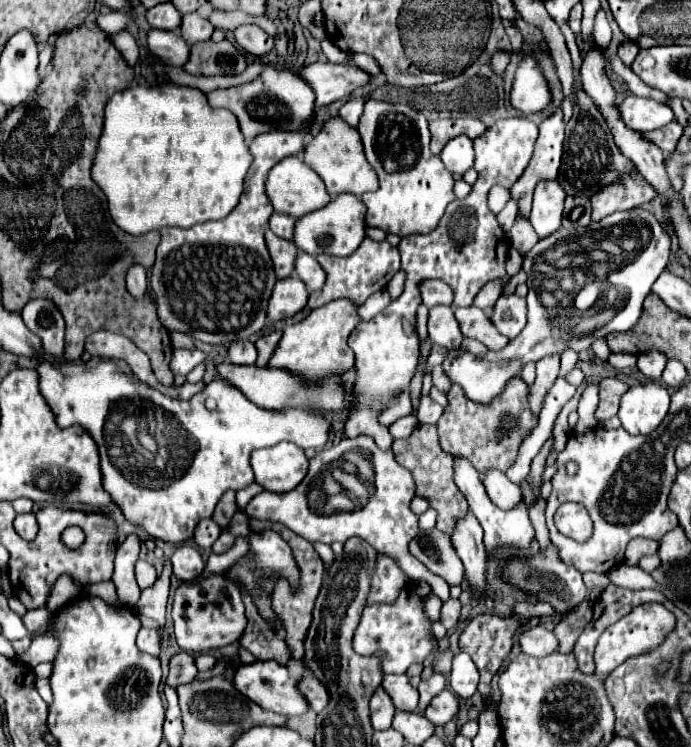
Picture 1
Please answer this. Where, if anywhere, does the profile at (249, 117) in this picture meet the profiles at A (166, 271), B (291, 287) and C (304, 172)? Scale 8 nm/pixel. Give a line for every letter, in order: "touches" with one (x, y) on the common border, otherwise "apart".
A: touches (277, 130)
B: apart
C: apart

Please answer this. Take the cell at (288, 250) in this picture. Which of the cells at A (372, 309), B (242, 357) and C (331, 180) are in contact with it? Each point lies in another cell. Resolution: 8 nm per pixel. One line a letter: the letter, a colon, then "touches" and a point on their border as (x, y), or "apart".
A: apart
B: apart
C: apart

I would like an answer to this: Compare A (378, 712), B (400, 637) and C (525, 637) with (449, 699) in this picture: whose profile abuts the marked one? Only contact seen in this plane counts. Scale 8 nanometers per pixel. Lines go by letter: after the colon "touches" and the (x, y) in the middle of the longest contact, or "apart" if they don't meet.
A: apart
B: apart
C: apart

